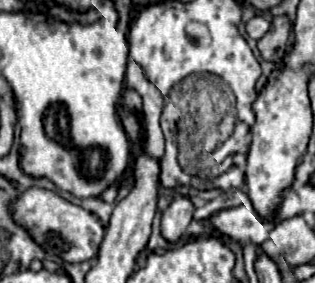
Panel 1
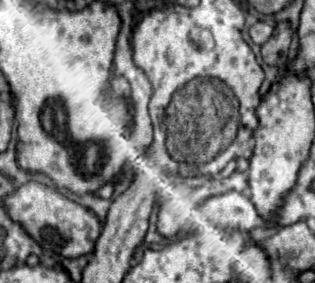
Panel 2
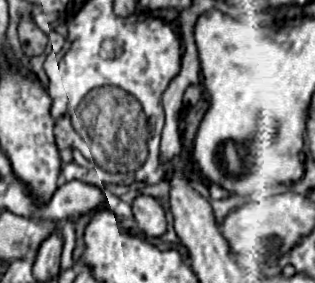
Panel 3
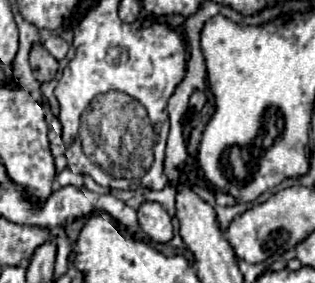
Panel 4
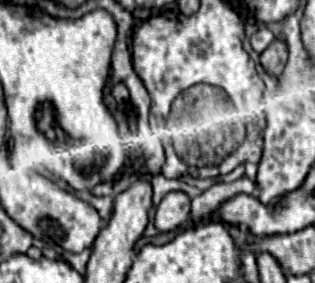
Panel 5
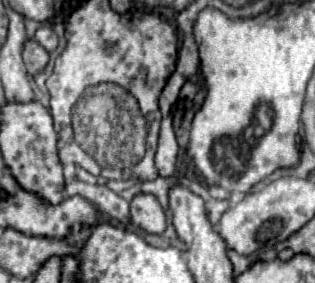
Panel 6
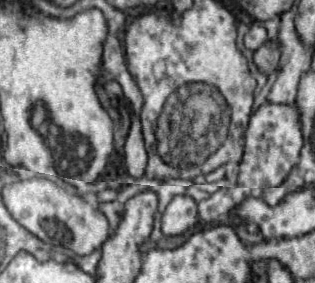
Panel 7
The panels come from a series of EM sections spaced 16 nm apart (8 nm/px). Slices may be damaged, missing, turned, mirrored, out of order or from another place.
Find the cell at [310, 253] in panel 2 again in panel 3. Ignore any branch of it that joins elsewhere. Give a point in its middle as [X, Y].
[12, 234]

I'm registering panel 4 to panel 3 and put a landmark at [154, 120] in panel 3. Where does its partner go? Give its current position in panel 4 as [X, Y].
[159, 126]

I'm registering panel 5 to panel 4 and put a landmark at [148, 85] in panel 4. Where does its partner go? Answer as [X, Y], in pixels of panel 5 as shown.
[169, 77]

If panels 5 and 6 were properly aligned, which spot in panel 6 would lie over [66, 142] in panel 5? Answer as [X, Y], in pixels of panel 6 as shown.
[244, 137]

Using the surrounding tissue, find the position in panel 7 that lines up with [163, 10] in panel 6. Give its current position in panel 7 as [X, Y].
[138, 9]

